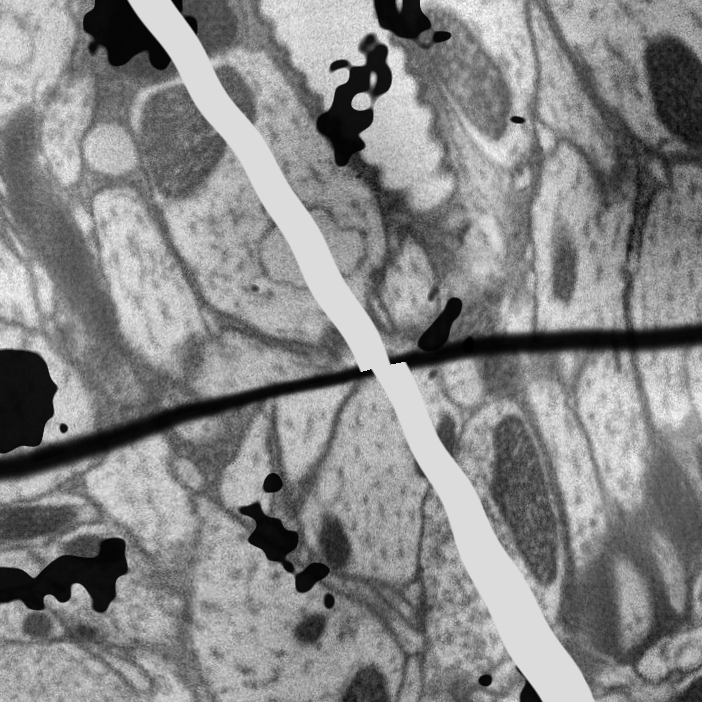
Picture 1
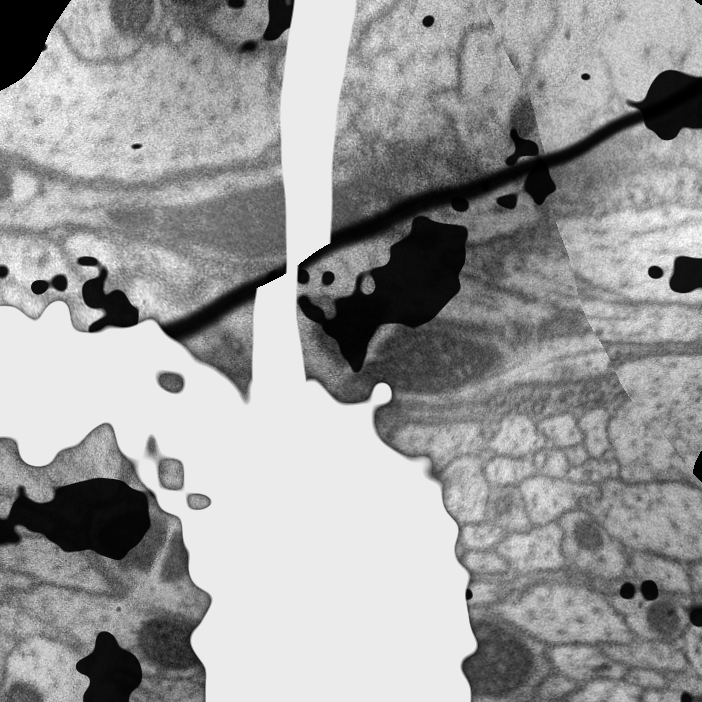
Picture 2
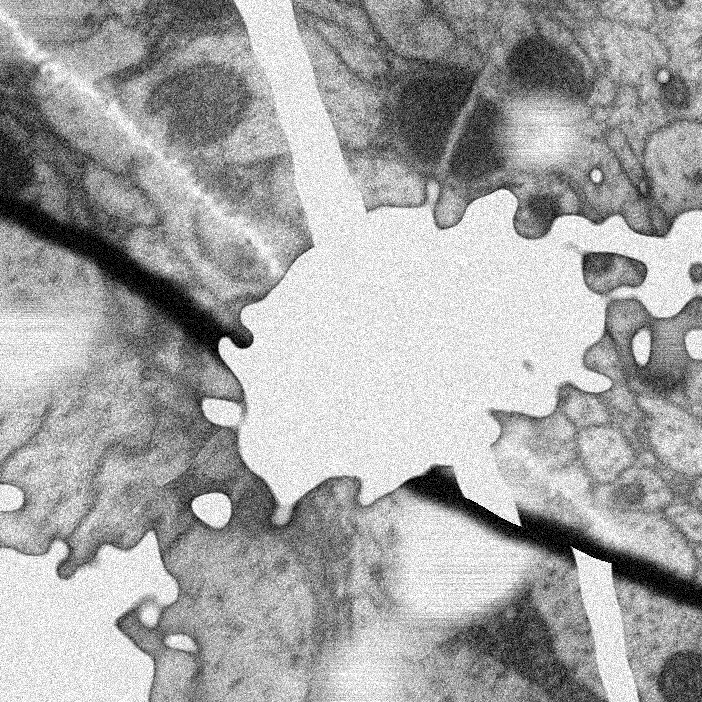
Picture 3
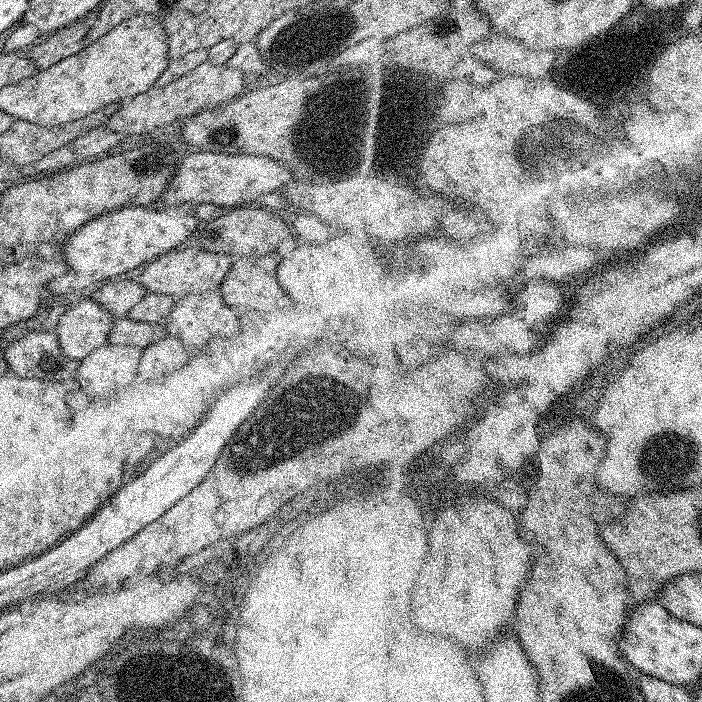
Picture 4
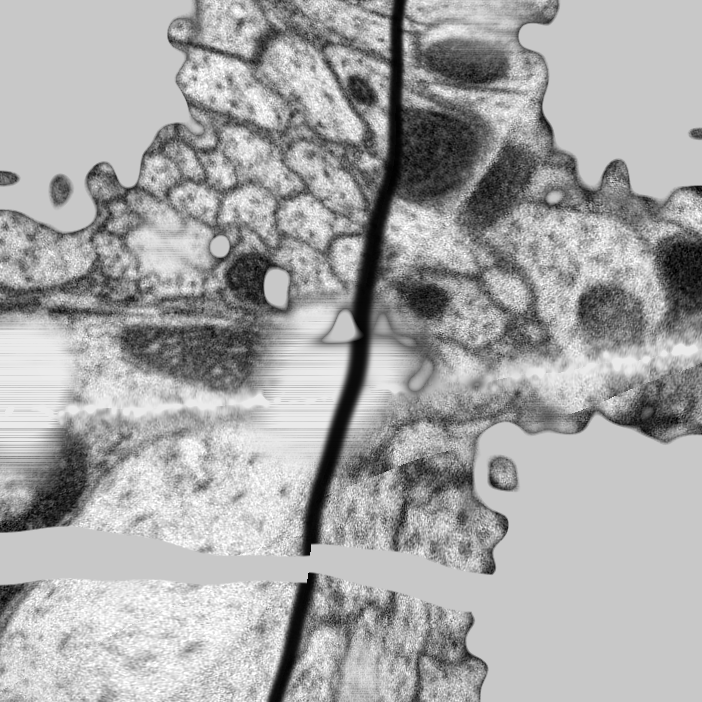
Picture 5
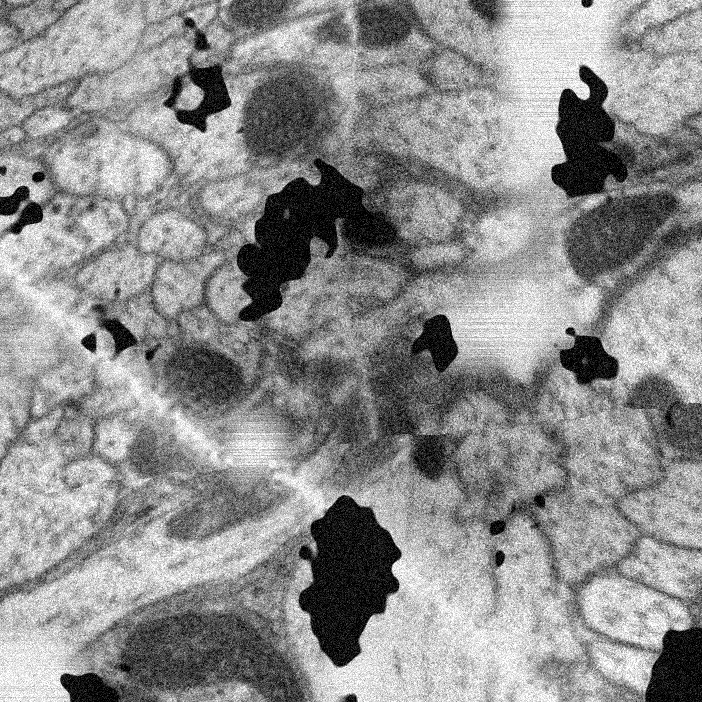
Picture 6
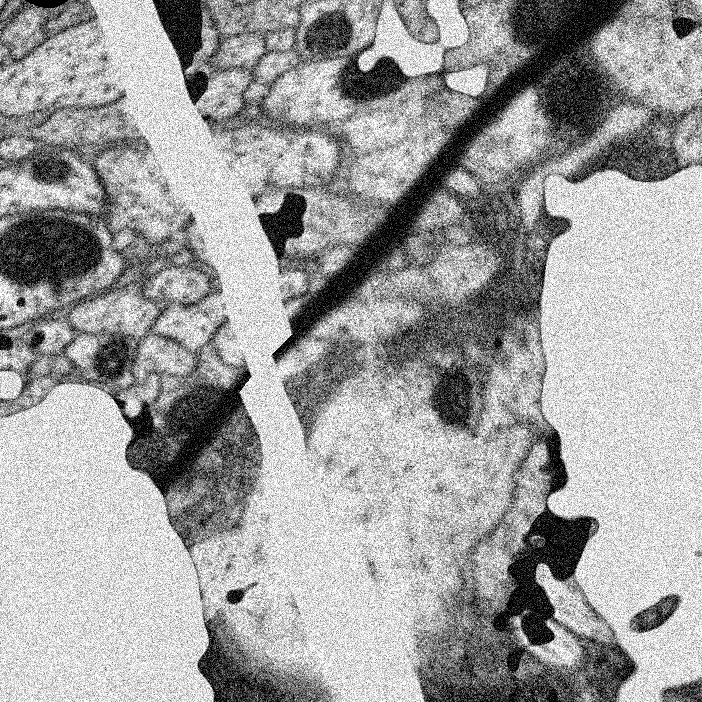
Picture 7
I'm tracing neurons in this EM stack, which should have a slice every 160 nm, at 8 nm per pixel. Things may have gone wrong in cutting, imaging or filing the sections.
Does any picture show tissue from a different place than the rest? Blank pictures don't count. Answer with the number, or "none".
1

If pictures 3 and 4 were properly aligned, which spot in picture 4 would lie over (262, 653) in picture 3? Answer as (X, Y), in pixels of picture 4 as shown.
(289, 657)

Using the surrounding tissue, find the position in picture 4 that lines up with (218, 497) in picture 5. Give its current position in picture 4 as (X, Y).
(326, 582)

